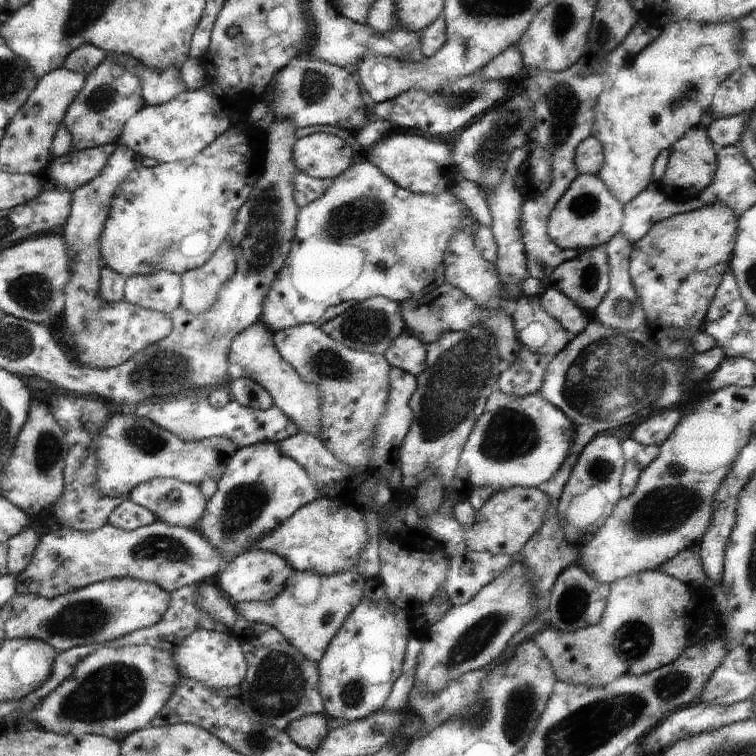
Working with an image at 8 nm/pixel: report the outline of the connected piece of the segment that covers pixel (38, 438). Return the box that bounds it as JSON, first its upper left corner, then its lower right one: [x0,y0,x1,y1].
[2,402,72,515]

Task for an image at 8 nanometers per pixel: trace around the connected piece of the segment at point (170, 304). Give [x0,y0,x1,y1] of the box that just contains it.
[126,271,183,313]

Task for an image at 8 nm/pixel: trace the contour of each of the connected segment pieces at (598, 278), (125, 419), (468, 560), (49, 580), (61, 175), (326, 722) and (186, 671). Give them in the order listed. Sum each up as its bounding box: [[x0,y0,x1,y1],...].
[[547,246,610,314],[97,413,235,497],[443,551,514,606],[17,520,223,599],[49,144,115,192],[286,715,334,751],[174,627,247,689]]

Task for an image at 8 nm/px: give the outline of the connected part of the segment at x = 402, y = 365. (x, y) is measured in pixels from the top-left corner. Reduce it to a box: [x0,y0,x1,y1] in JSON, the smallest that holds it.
[384,330,427,377]

